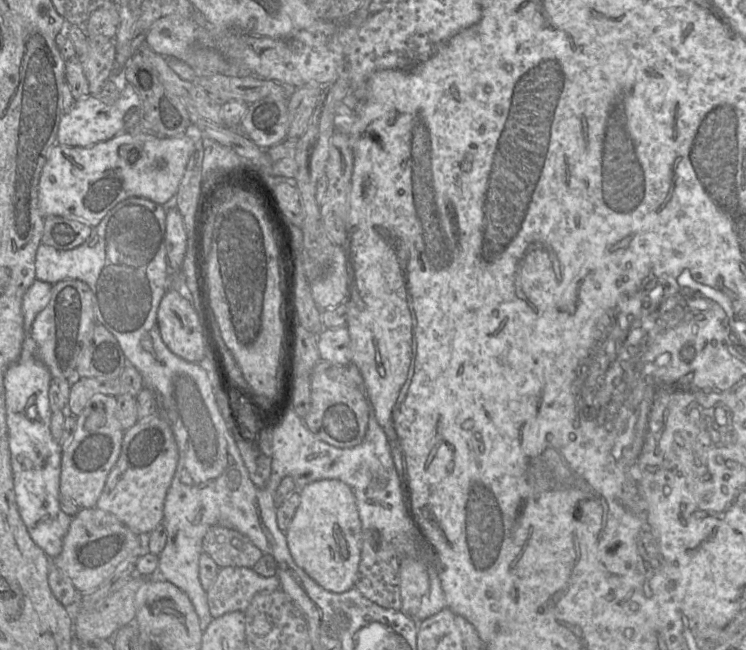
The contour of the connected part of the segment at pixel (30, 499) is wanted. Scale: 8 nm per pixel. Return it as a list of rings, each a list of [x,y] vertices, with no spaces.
[[[35,280],[23,296],[25,339],[18,360],[5,372],[5,406],[8,427],[9,449],[13,473],[15,500],[19,514],[30,537],[48,557],[57,557],[63,547],[72,516],[60,508],[61,448],[50,431],[52,411],[48,390],[51,374],[47,366],[37,357],[37,346],[31,337],[31,327],[37,314],[50,300],[52,284]]]

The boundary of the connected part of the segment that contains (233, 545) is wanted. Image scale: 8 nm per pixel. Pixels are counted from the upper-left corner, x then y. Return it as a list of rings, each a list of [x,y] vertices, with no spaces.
[[[222,526],[208,530],[202,548],[220,569],[231,566],[252,568],[263,554],[246,535]]]

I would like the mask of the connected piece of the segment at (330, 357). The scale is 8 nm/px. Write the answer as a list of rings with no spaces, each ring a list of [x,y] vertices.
[[[347,326],[325,328],[317,335],[321,360],[339,365],[352,363],[351,340]]]

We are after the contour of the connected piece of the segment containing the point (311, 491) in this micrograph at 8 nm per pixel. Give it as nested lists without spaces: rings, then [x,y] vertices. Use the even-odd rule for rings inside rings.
[[[321,479],[317,481],[313,481],[307,485],[305,485],[300,491],[300,502],[296,508],[296,511],[293,515],[293,518],[285,532],[287,546],[291,553],[291,556],[295,563],[305,571],[305,573],[312,578],[317,584],[319,584],[322,588],[327,591],[334,593],[345,592],[348,589],[354,587],[354,583],[357,577],[358,566],[360,562],[360,554],[361,554],[361,521],[359,518],[359,513],[356,505],[356,500],[352,489],[345,484],[344,482],[338,479]]]

